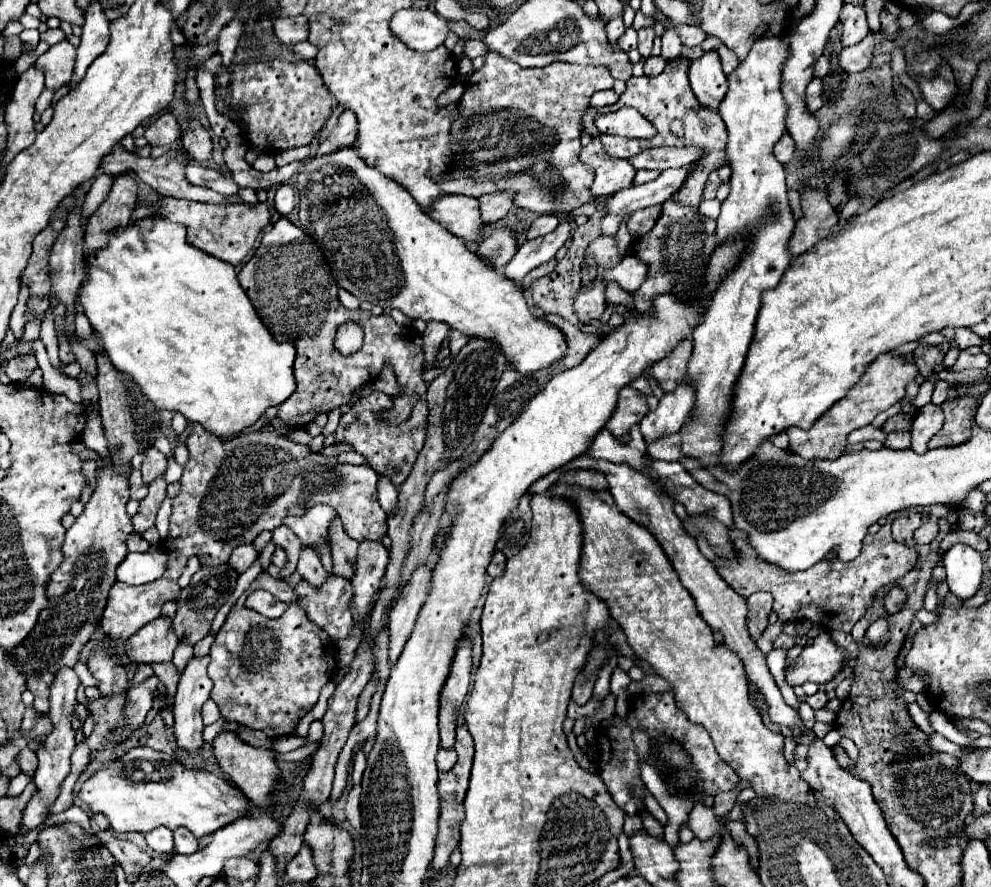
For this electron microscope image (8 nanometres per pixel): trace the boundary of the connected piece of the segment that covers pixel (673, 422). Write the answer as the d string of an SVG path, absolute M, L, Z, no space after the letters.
M677 383L675 391L665 393L659 399L659 405L655 411L651 411L641 421L641 433L647 443L653 443L661 437L669 437L677 433L685 419L689 417L689 411L693 407L693 387L685 387L685 383Z

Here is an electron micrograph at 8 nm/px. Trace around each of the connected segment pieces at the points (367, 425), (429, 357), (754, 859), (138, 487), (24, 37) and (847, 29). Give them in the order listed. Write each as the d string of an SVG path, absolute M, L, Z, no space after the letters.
M373 391L371 395L363 397L357 405L351 407L349 413L345 413L337 427L337 441L343 441L351 445L357 453L361 453L367 463L381 475L389 475L389 479L395 485L401 485L409 471L413 469L413 463L425 443L425 429L427 429L427 405L423 399L419 399L413 407L413 413L409 421L401 425L389 425L387 421L381 421L381 413L391 409L391 397L379 391Z
M427 323L427 329L423 333L425 371L433 369L433 361L437 357L437 351L441 349L441 343L447 337L447 333L449 333L449 327L445 327L445 323Z
M729 821L729 823L725 825L725 829L727 829L727 833L731 835L731 839L733 839L737 845L741 845L741 847L745 847L745 849L747 849L749 859L751 859L751 867L757 871L757 867L759 867L757 841L755 841L751 835L747 835L745 825L743 825L741 821Z
M133 471L131 473L131 477L129 477L129 489L131 489L131 499L137 499L137 501L145 499L147 485L145 485L145 481L141 477L141 471Z
M23 29L23 33L19 35L21 37L21 41L27 45L31 45L33 49L31 51L35 51L37 49L37 45L39 45L40 42L40 32L37 31L37 29Z
M845 3L841 9L841 15L839 15L839 21L843 25L841 43L845 47L849 47L853 43L859 43L869 33L867 21L865 21L865 9L861 5Z

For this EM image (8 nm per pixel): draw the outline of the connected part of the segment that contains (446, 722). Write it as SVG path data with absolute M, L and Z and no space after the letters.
M467 637L457 645L457 653L451 665L449 679L441 691L441 707L439 707L439 731L441 731L441 747L453 749L455 745L455 729L457 715L465 701L471 683L471 641Z

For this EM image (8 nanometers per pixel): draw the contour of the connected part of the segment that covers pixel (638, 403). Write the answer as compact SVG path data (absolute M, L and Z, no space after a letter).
M623 387L619 391L619 405L613 413L613 417L607 423L607 429L613 437L623 437L629 433L631 425L639 423L649 413L647 401L641 391L633 387Z

